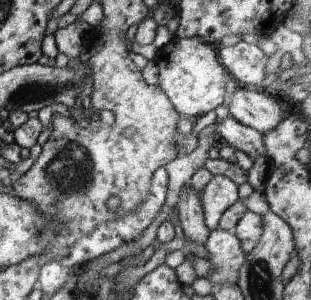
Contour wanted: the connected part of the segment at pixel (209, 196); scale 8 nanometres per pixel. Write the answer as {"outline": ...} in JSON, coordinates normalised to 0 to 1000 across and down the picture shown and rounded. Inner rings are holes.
{"outline":[[[685,583],[656,627],[653,703],[659,743],[678,773],[704,753],[714,713],[759,673],[768,620],[720,583]]]}

